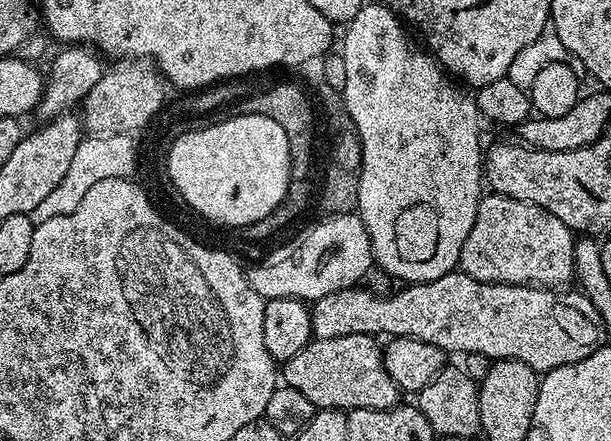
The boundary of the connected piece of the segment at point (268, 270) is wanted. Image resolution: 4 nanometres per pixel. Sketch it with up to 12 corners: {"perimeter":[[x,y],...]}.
{"perimeter":[[356,212],[325,215],[247,269],[265,300],[355,288],[372,243]]}

